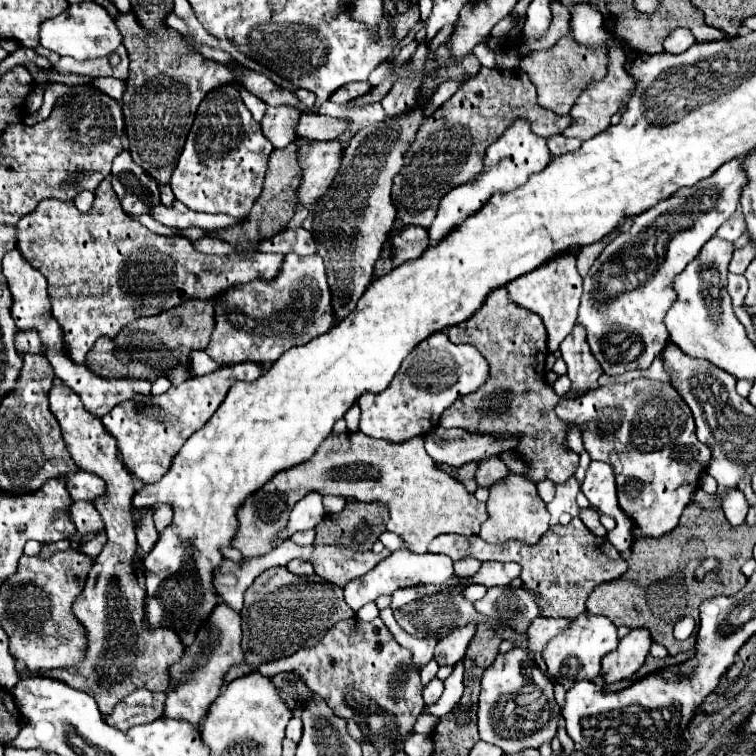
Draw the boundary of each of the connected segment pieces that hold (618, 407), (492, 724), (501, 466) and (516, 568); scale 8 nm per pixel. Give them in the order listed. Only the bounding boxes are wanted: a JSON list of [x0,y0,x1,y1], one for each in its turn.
[[559,377,711,537],[477,647,561,753],[475,457,509,489],[463,561,521,587]]

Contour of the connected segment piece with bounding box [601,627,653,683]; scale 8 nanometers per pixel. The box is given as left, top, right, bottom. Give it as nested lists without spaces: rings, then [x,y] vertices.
[[[645,627],[631,629],[621,639],[619,647],[603,657],[603,669],[601,669],[603,681],[613,683],[613,681],[631,677],[645,663],[651,643],[653,639],[651,639],[649,629]]]

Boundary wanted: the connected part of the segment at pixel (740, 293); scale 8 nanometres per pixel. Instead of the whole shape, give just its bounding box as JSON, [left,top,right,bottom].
[729,273,747,307]

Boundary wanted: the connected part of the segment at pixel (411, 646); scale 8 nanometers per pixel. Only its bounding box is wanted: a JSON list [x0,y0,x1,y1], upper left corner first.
[381,607,437,669]

